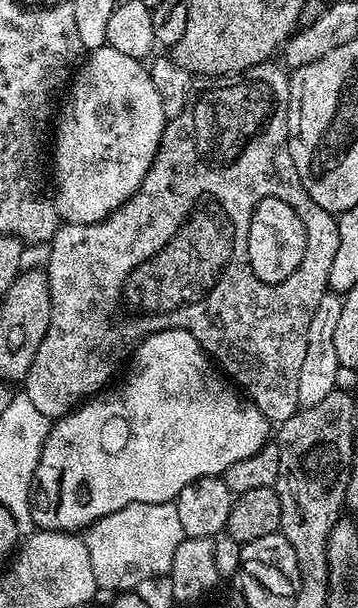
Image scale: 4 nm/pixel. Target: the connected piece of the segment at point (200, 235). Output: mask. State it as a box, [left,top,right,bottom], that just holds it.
[24,62,340,422]

